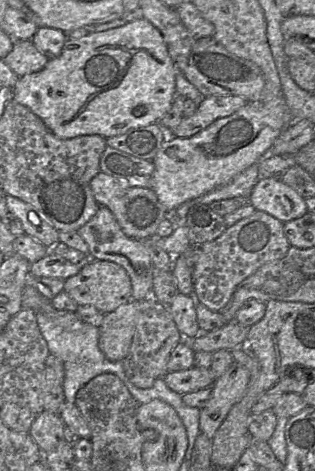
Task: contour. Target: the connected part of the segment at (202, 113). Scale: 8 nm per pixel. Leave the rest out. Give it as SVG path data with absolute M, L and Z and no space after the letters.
M206 96L197 105L197 109L190 117L184 117L180 124L168 132L168 135L187 138L210 126L220 118L230 116L248 101L239 96Z

